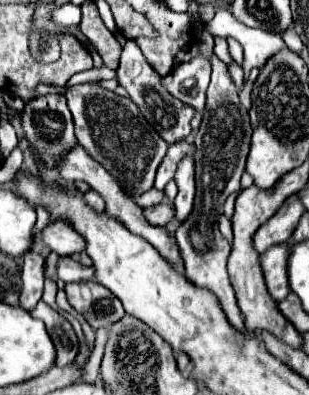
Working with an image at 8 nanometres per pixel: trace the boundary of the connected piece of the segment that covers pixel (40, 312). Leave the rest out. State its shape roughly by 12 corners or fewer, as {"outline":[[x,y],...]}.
{"outline":[[38,301],[30,315],[46,323],[58,351],[56,365],[72,363],[80,349],[72,325]]}

